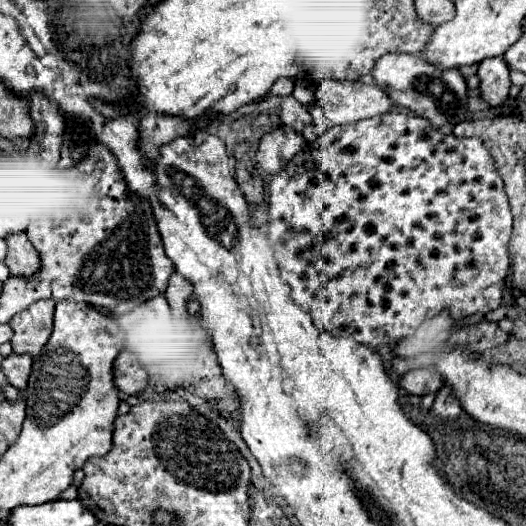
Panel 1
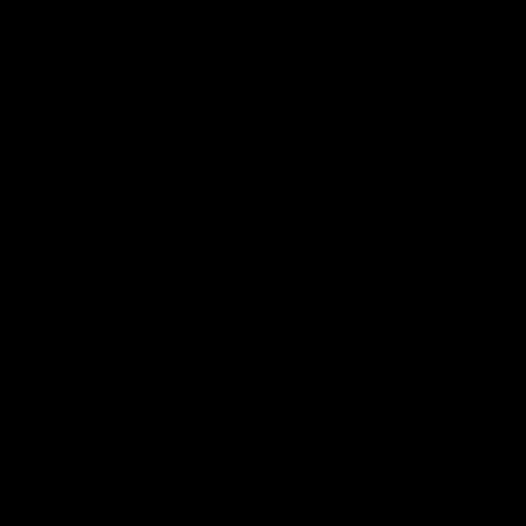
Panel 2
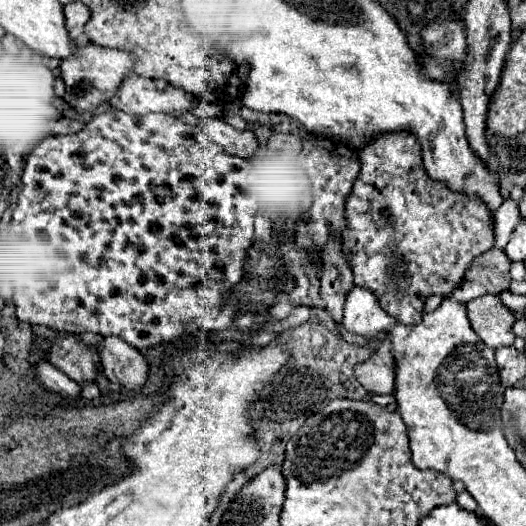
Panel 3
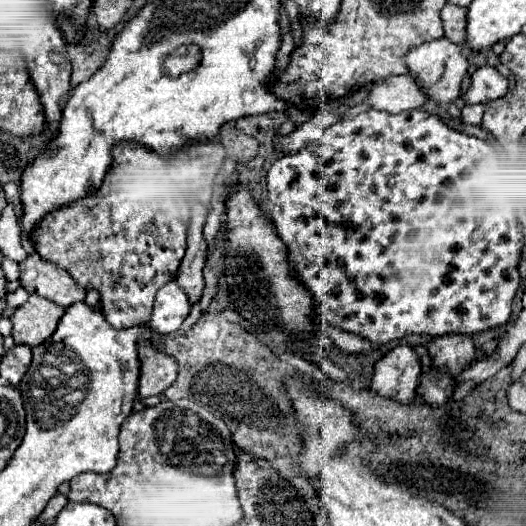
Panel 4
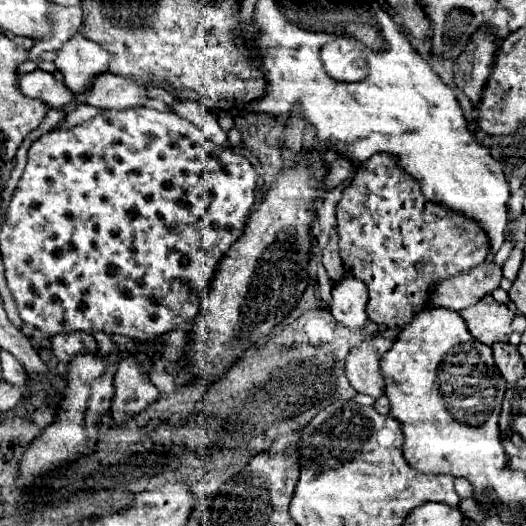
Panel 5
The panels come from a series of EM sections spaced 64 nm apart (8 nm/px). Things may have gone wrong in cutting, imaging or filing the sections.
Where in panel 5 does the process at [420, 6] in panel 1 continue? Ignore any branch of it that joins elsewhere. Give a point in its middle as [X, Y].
[67, 20]

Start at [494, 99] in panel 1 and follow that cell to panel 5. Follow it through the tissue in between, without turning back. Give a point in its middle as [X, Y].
[41, 85]

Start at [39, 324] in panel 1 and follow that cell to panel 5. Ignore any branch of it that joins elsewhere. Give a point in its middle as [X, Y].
[490, 322]

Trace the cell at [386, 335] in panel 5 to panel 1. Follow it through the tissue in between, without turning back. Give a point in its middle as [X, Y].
[129, 377]

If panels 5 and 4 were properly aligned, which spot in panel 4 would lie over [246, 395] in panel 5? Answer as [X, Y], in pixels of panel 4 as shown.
[279, 395]

